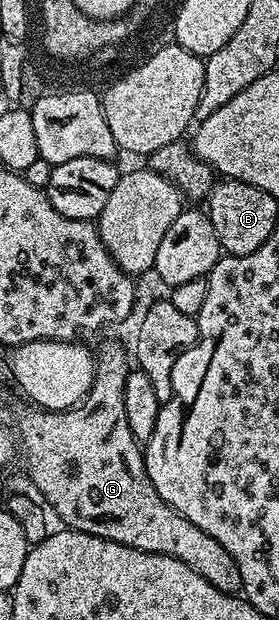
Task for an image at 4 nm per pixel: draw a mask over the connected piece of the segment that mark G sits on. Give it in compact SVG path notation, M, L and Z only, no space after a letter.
M110 345L96 357L94 382L88 395L73 409L65 409L62 413L49 411L33 411L26 413L18 421L16 441L20 453L26 456L26 473L35 485L37 496L62 520L63 526L78 529L82 533L91 533L116 543L124 543L128 547L136 547L145 553L159 553L180 559L180 563L188 563L192 571L204 575L216 591L242 593L240 567L236 567L236 559L212 539L212 535L204 535L200 527L196 527L184 515L180 515L152 487L152 479L148 479L146 459L140 442L132 435L132 427L128 427L128 415L124 415L124 383L132 371L128 353L118 345Z

